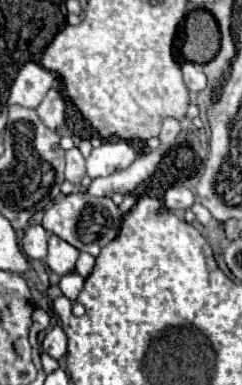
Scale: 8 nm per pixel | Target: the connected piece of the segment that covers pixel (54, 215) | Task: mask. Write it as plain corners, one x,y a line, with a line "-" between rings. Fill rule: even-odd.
78,191
66,197
60,197
42,219
42,227
60,239
74,245
78,251
86,251
90,255
98,255
104,245
108,245
120,231
122,213
108,197
92,197
86,191

